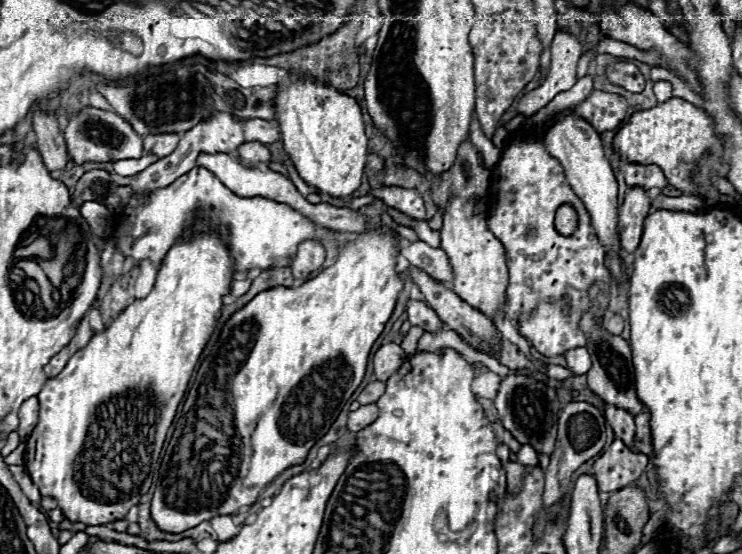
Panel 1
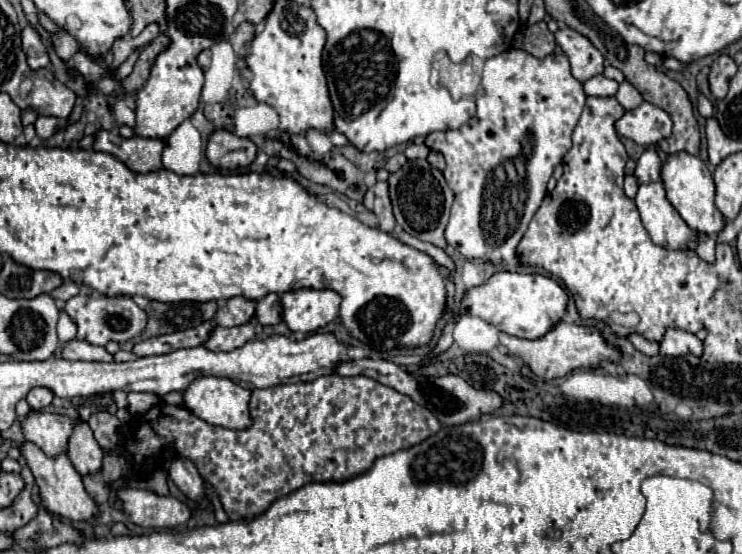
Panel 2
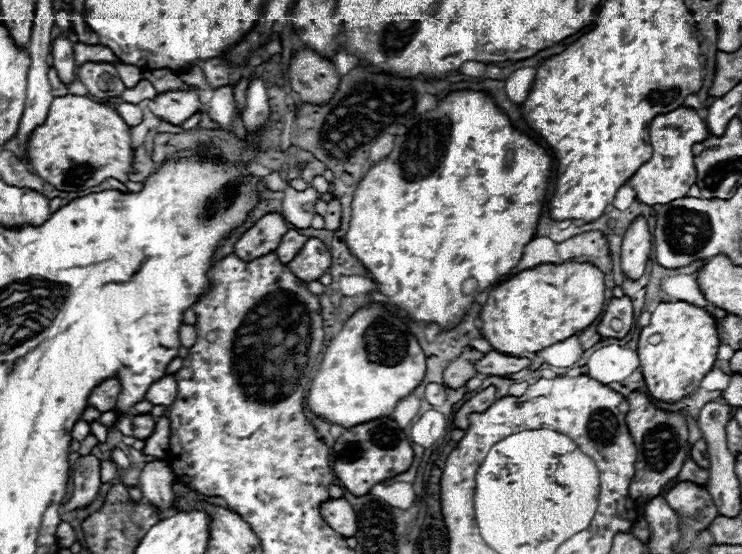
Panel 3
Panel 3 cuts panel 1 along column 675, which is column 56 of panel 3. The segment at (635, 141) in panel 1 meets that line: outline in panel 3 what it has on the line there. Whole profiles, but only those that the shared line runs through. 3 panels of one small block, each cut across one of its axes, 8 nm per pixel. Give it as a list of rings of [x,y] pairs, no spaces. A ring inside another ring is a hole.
[[[68,94],[54,98],[46,122],[36,126],[28,138],[26,158],[40,178],[64,192],[82,192],[106,178],[116,178],[134,188],[126,180],[132,164],[130,128],[112,106],[94,102],[90,96]]]

